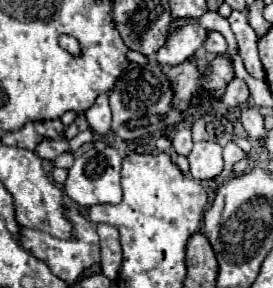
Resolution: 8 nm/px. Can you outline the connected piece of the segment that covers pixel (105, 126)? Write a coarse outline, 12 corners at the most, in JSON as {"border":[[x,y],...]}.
{"border":[[100,94],[86,112],[92,130],[110,130],[108,94]]}

